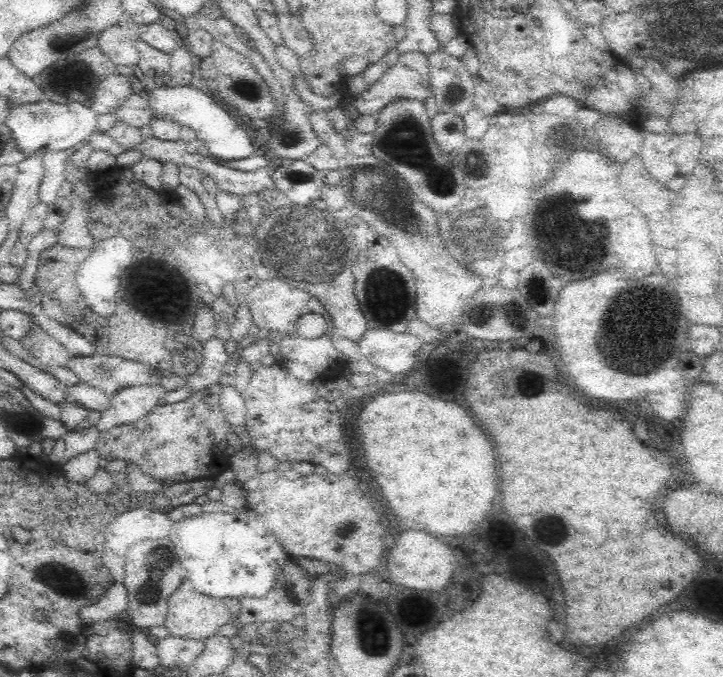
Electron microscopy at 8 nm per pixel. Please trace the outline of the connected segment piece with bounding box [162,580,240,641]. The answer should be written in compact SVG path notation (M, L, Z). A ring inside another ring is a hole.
M188 580L180 582L176 592L170 593L166 600L166 608L168 610L162 624L168 629L169 634L199 641L205 641L208 636L212 636L216 632L232 629L235 626L236 616L240 612L240 604L238 604L238 600L234 600L234 618L230 620L226 616L230 610L220 608L218 599L198 592Z

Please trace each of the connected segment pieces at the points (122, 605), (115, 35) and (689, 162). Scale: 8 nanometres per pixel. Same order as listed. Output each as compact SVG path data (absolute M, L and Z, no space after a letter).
M122 585L112 586L103 601L85 607L80 610L80 615L88 624L116 618L119 614L128 614L127 590Z
M126 23L108 26L100 34L100 38L97 40L97 47L115 65L131 64L137 58L137 48L133 41L133 34L126 26Z
M644 134L640 158L654 180L664 182L666 188L676 192L688 182L698 164L700 150L702 142L694 134Z

